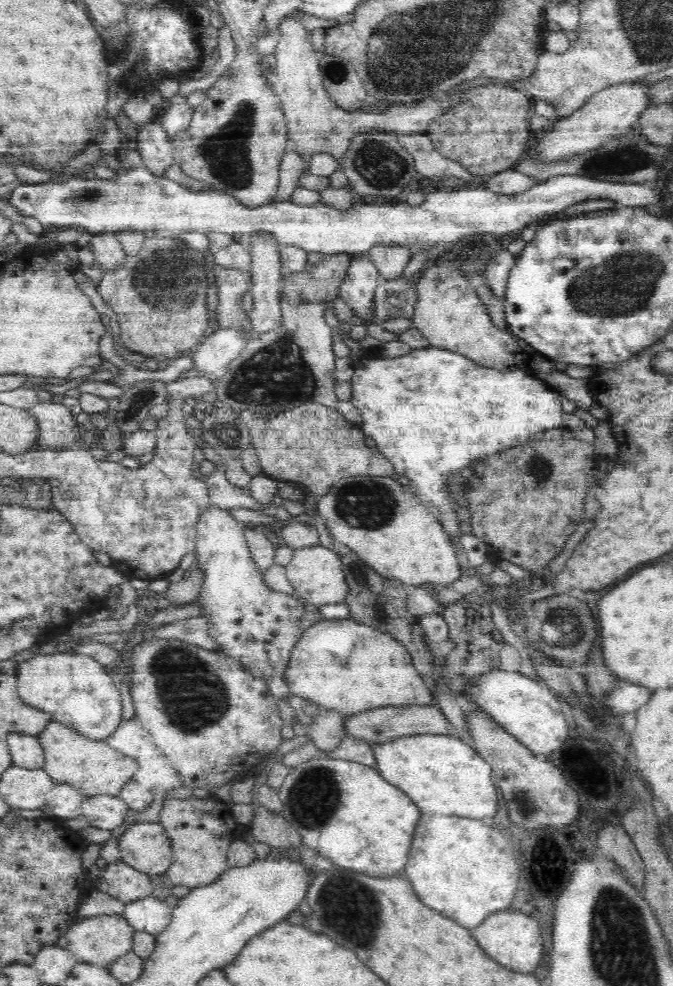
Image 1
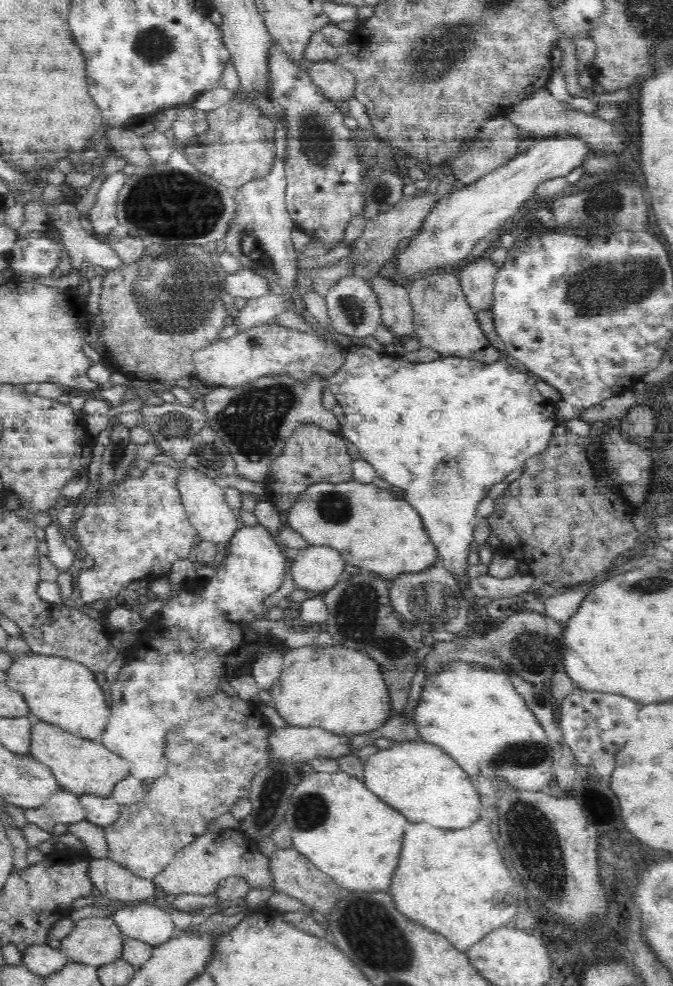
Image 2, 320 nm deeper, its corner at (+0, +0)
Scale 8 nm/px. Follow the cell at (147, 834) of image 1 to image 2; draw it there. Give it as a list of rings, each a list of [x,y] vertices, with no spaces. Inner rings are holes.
[[[224,692],[204,702],[202,708],[184,726],[184,736],[174,734],[172,738],[168,738],[168,748],[166,748],[168,765],[160,780],[155,780],[154,784],[148,786],[148,792],[140,802],[130,806],[120,805],[119,817],[111,825],[103,827],[109,848],[107,858],[131,870],[140,878],[151,879],[160,874],[168,863],[172,862],[176,852],[180,852],[182,848],[204,834],[207,830],[206,824],[214,823],[216,818],[229,812],[232,805],[240,798],[249,794],[254,776],[263,770],[266,771],[270,758],[267,738],[272,728],[256,703],[248,704],[239,698],[231,699]]]

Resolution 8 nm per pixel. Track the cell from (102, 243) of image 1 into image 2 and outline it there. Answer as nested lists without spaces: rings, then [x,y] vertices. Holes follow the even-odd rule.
[[[122,171],[110,173],[98,189],[97,199],[89,210],[89,219],[95,236],[102,242],[111,242],[113,228],[119,223],[116,216],[116,200],[126,184],[127,175]]]

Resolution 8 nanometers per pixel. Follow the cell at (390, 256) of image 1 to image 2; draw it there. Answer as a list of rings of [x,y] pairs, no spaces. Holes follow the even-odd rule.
[[[377,274],[368,278],[368,281],[379,302],[381,324],[397,337],[413,332],[413,310],[409,293],[404,287]]]

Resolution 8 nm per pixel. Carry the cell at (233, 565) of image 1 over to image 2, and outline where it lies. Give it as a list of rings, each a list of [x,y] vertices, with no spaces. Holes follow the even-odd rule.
[[[180,469],[178,476],[178,491],[180,492],[181,502],[188,514],[188,521],[196,529],[200,540],[206,540],[213,544],[225,545],[232,538],[242,523],[238,522],[236,514],[228,506],[225,498],[225,491],[218,486],[214,479],[211,479],[196,469]]]

